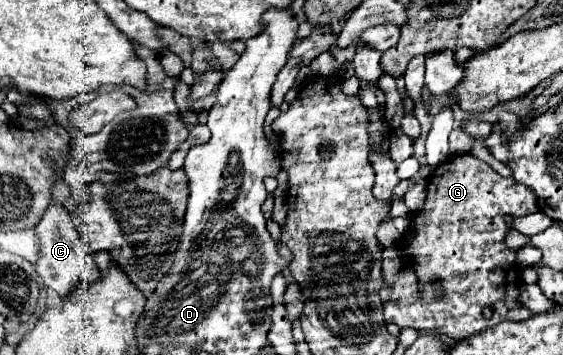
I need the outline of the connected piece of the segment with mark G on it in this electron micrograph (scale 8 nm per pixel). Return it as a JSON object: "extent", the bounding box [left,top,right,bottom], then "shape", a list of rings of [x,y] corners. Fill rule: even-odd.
{"extent":[381,153,539,339],"shape":[[[463,153],[441,163],[431,171],[425,205],[419,213],[411,215],[411,227],[401,243],[403,257],[413,259],[405,259],[407,269],[397,283],[381,289],[385,321],[395,323],[399,329],[427,329],[439,335],[467,339],[503,319],[519,321],[531,317],[533,311],[523,309],[517,299],[520,293],[517,269],[507,270],[513,267],[515,251],[507,249],[503,239],[511,229],[505,221],[507,215],[517,217],[535,211],[539,207],[529,187],[515,183],[513,177],[501,177],[477,157]],[[435,281],[441,281],[441,295],[433,289]],[[453,293],[461,297],[451,297]],[[483,307],[493,309],[491,319],[481,315]]]}

